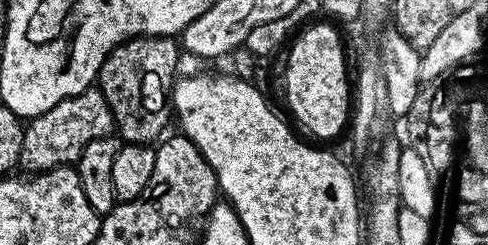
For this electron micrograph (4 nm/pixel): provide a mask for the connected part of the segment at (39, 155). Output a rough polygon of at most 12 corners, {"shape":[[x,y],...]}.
{"shape":[[88,87],[26,124],[21,167],[77,165],[88,142],[114,131]]}

